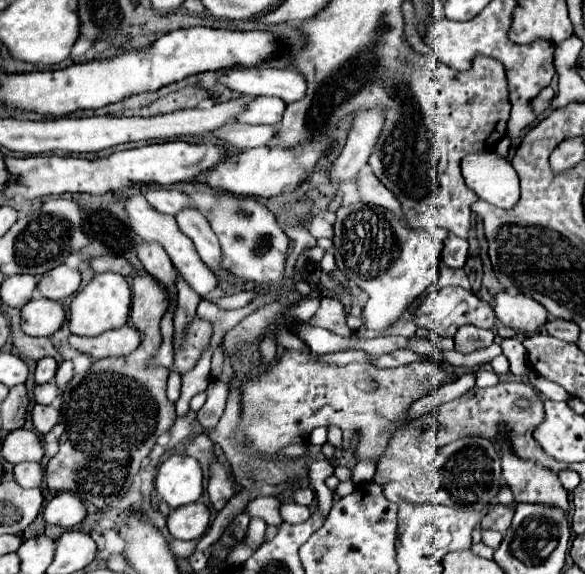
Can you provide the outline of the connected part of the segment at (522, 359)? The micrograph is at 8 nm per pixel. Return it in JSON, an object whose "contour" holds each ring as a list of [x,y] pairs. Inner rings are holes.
{"contour":[[[503,339],[501,343],[503,355],[511,363],[511,371],[523,371],[527,367],[527,357],[525,357],[525,347],[517,339]]]}

